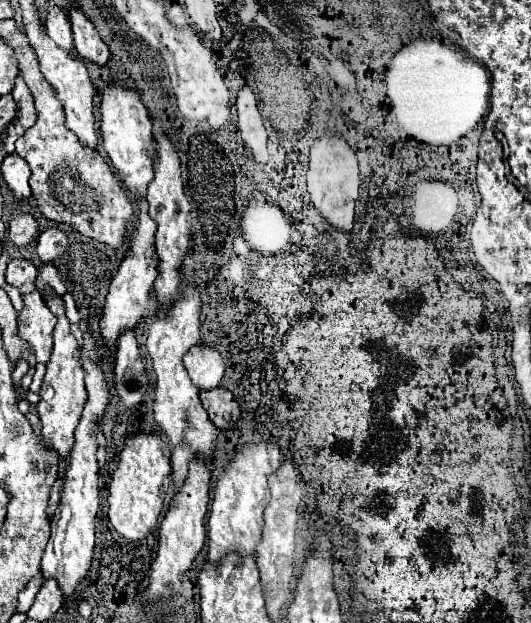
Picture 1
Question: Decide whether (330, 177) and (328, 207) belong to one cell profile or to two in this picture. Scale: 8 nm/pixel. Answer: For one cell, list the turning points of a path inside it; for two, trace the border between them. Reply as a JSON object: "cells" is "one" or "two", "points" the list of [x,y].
{"cells":"one","points":[[334,192]]}

